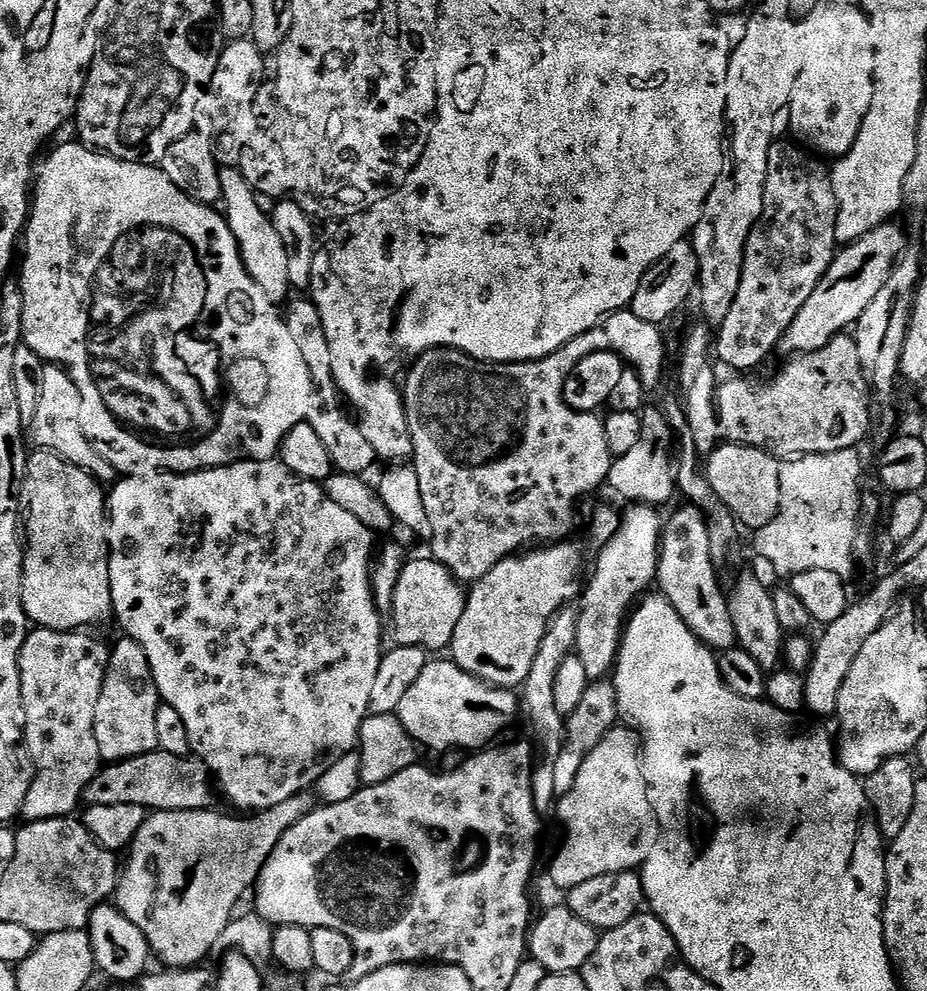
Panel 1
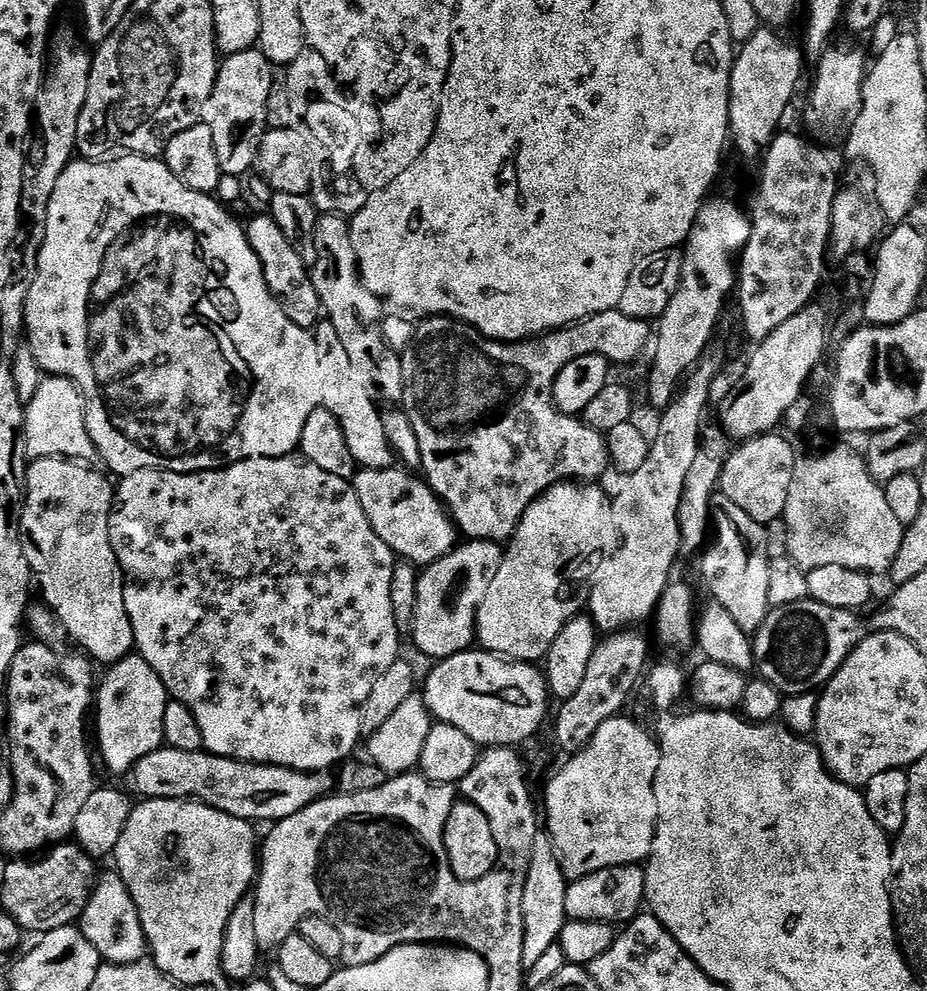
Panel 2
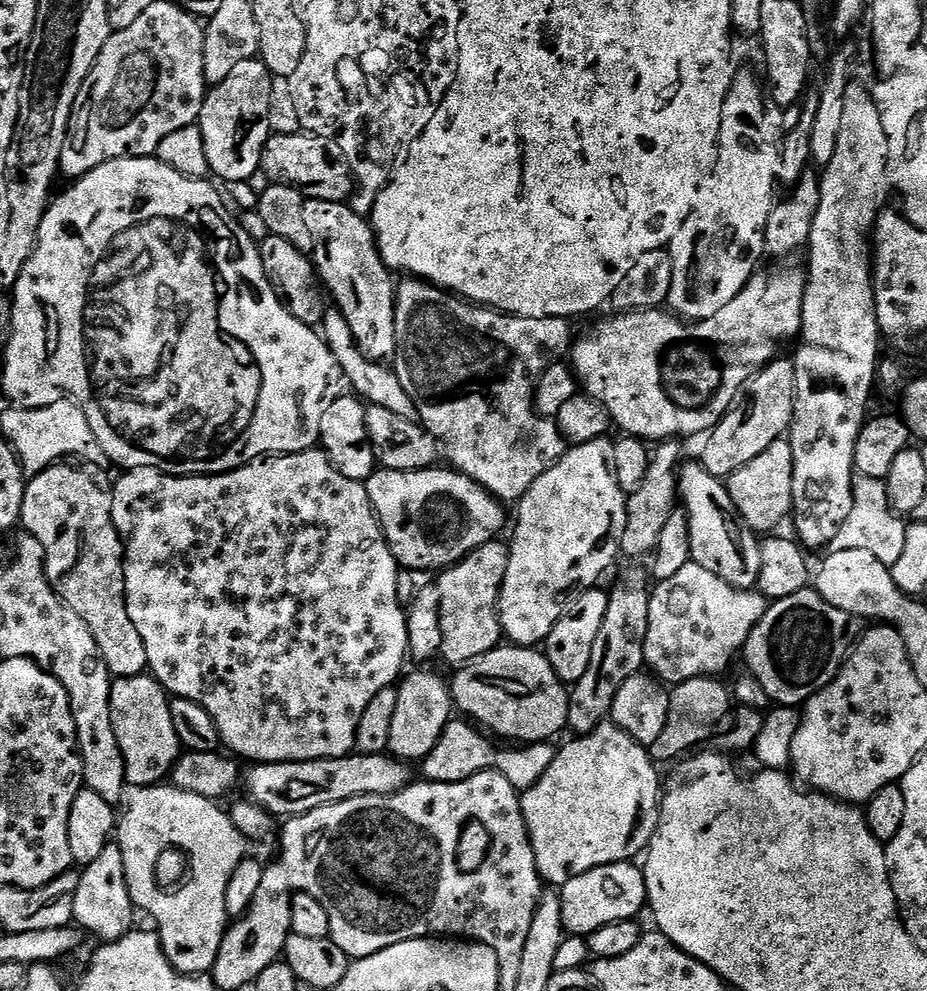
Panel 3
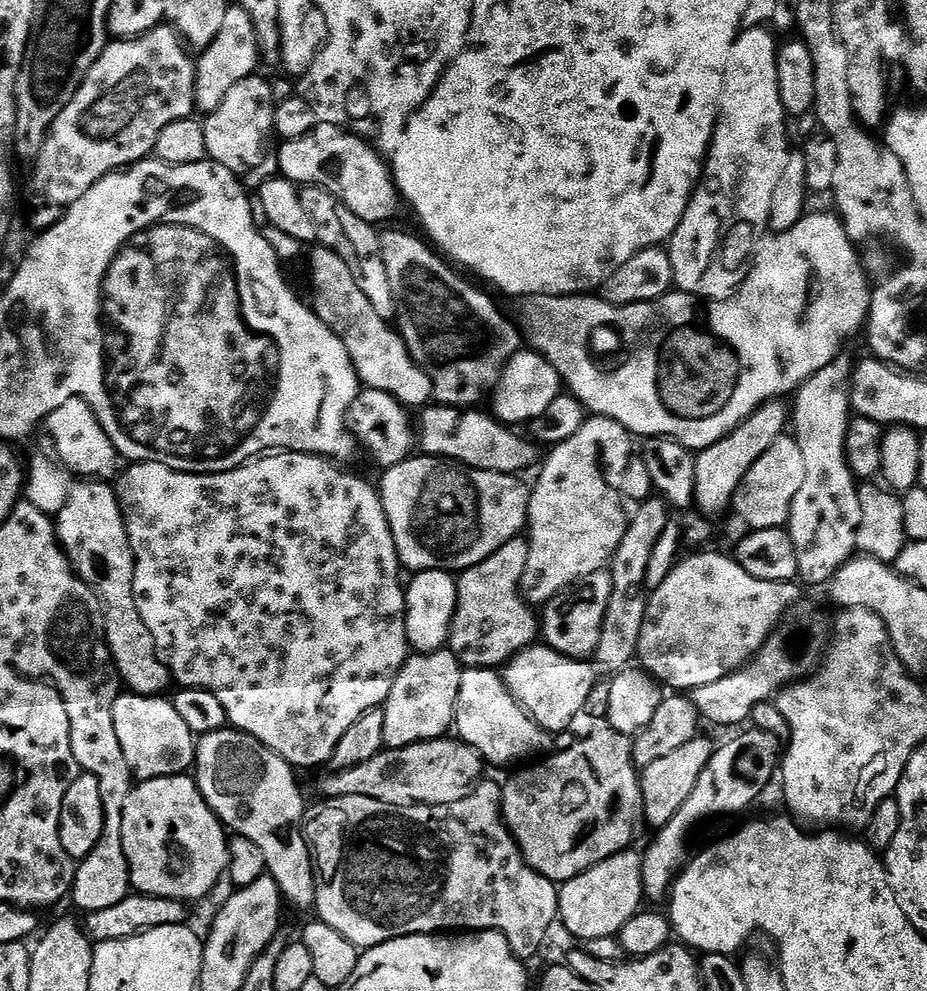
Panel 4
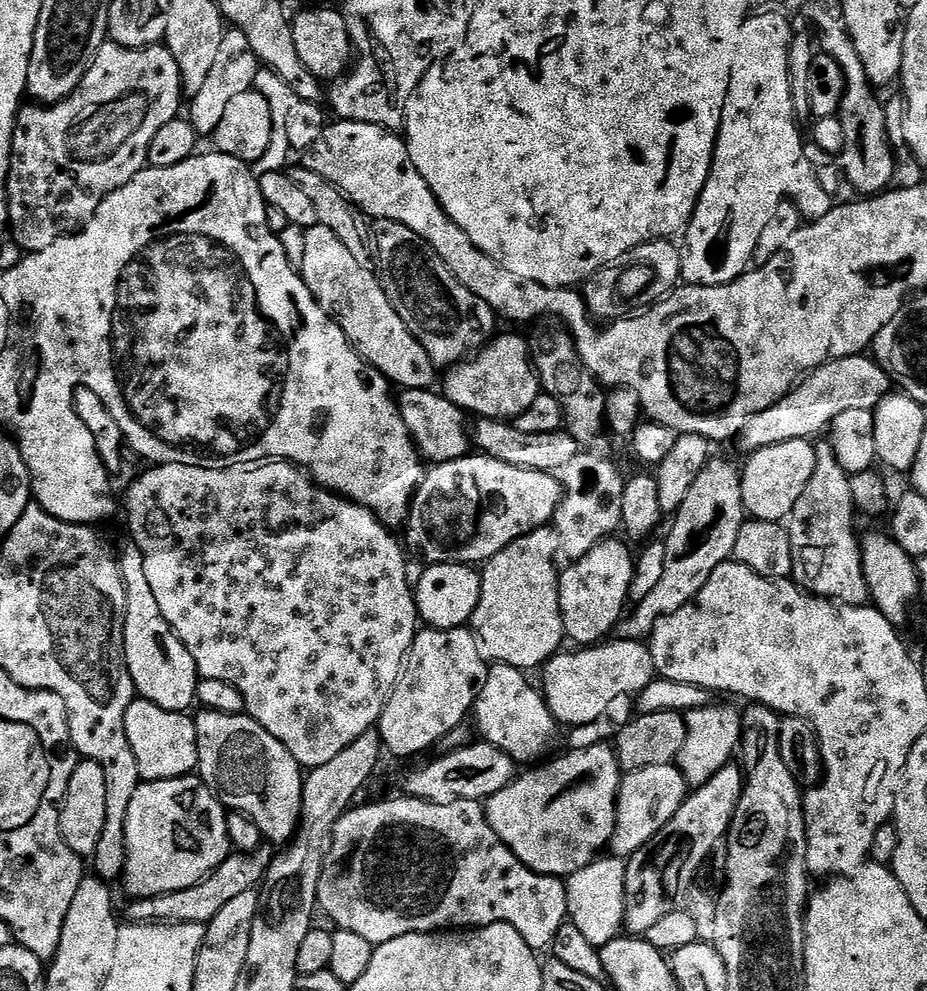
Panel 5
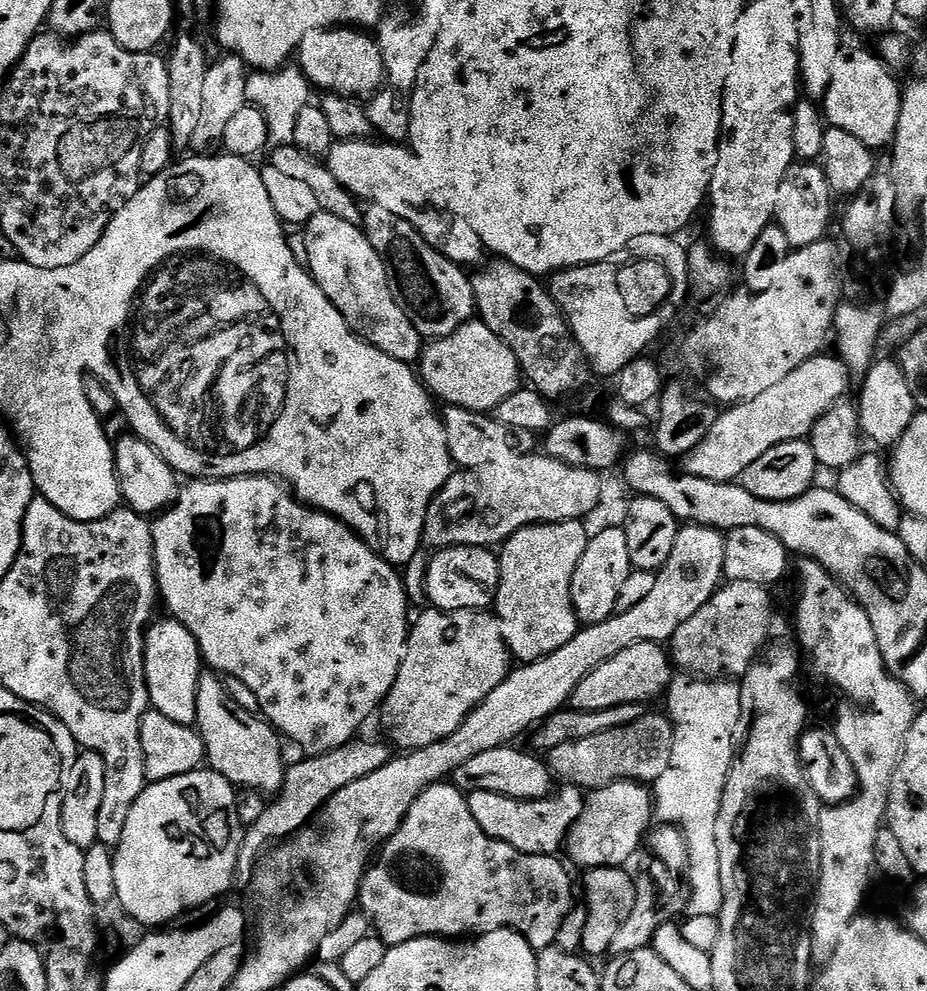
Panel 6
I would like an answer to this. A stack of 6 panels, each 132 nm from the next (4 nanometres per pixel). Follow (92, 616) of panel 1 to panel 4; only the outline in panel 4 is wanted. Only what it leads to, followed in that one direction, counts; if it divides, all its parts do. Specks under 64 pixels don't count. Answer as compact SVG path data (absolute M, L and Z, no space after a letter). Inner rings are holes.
M76 482L71 485L68 497L60 512L55 513L56 534L60 537L60 546L68 556L76 570L76 575L96 589L104 606L104 629L108 645L112 651L112 661L116 663L116 671L126 685L129 693L137 696L159 696L167 693L168 684L173 683L172 673L160 661L154 646L154 638L150 630L146 630L146 622L142 622L142 614L136 609L134 598L134 570L136 559L130 546L128 531L124 525L124 515L116 497L116 489L108 482Z

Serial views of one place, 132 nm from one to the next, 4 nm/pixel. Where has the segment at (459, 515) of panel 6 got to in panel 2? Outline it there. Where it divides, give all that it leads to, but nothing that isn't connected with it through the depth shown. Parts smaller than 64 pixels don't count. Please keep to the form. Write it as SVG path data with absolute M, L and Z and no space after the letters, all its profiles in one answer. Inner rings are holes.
M396 466L386 470L365 468L357 471L350 483L378 538L382 538L401 561L413 566L427 566L457 547L458 529L427 483L412 476L415 475L411 471Z

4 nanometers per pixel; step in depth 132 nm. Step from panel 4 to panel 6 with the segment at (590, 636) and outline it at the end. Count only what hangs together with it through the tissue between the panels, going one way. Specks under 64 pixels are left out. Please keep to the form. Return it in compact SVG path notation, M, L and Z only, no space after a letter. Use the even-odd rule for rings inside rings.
M604 528L593 535L588 542L588 549L576 571L574 599L576 615L581 625L587 626L606 622L606 618L616 615L618 594L622 594L622 586L633 571L630 562L630 550L626 542L624 528Z

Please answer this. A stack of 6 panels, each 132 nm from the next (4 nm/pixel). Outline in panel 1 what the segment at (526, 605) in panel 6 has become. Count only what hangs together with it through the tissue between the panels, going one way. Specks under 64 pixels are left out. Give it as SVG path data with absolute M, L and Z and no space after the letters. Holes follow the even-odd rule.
M412 558L407 561L398 580L397 589L394 590L393 612L390 615L390 621L392 621L393 630L396 631L395 643L399 646L418 646L425 650L447 649L452 643L454 629L458 626L459 619L462 618L468 597L465 585L453 576L452 571L445 564L438 563L434 558L427 559Z

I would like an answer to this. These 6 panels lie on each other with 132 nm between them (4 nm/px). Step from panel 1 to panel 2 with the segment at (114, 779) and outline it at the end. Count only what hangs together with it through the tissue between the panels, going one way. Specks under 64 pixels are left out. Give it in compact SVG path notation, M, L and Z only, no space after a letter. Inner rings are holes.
M162 746L154 754L146 754L146 758L139 760L132 771L127 773L127 791L133 797L145 800L194 800L198 804L205 804L214 810L222 810L222 814L230 814L234 818L242 818L249 822L268 820L275 822L285 820L298 814L306 806L316 803L333 787L334 780L328 772L294 772L289 768L278 768L273 764L251 764L245 760L231 760L225 756L216 756L212 752L174 750Z

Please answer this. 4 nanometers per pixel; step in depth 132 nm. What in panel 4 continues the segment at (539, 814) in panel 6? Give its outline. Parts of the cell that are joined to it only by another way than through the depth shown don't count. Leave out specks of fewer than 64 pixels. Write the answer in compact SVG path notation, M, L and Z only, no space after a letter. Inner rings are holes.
M603 726L585 740L570 745L565 752L557 751L520 770L517 776L509 778L508 785L503 785L502 815L524 855L524 861L538 875L553 882L563 882L633 847L636 819L639 821L644 815L644 792L640 788L640 772L632 760L632 740L629 737Z

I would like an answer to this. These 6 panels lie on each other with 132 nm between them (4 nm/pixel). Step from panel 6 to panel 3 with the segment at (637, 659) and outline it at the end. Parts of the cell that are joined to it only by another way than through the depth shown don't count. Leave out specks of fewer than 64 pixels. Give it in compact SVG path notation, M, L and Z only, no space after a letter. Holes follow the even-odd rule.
M501 646L463 665L457 672L460 673L450 680L453 705L481 729L497 732L508 739L505 741L527 745L551 741L552 736L568 728L570 692L558 674L554 674L554 666L550 666L543 651L532 646Z

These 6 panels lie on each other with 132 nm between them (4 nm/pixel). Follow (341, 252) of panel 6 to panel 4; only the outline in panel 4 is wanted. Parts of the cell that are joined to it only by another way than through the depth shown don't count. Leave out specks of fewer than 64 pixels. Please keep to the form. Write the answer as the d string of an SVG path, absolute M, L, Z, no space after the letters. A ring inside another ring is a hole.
M316 246L312 250L308 260L308 272L312 275L311 303L318 319L340 339L342 346L346 346L361 385L390 394L409 410L431 405L434 400L432 380L414 362L399 331L370 306L370 298L362 294L354 274L350 274L350 266L328 248Z

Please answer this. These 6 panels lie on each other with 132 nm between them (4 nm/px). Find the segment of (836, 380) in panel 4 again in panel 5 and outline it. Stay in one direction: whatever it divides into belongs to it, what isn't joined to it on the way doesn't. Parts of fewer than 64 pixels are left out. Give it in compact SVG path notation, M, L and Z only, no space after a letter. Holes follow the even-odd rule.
M817 443L814 474L810 474L810 482L806 482L798 502L794 502L792 515L786 521L792 555L791 579L813 596L864 606L870 597L862 570L858 535L852 529L858 511L851 494L851 480L848 472L838 466L831 443Z

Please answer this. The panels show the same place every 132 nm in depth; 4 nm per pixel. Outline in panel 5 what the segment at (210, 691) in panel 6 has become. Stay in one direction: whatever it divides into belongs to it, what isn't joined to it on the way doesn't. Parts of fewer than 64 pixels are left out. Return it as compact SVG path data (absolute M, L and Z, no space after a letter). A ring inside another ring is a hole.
M200 710L195 713L198 738L198 775L208 785L225 809L248 816L262 830L269 845L284 846L295 837L300 826L302 786L305 773L302 766L252 716L222 714Z

